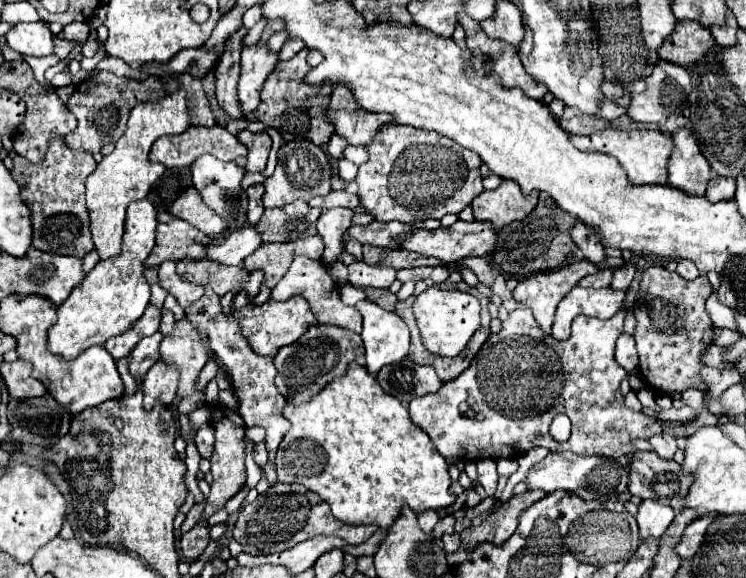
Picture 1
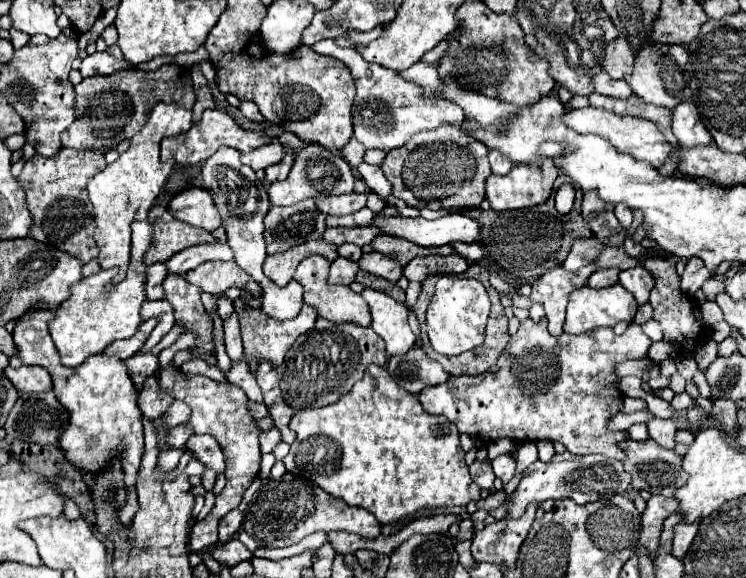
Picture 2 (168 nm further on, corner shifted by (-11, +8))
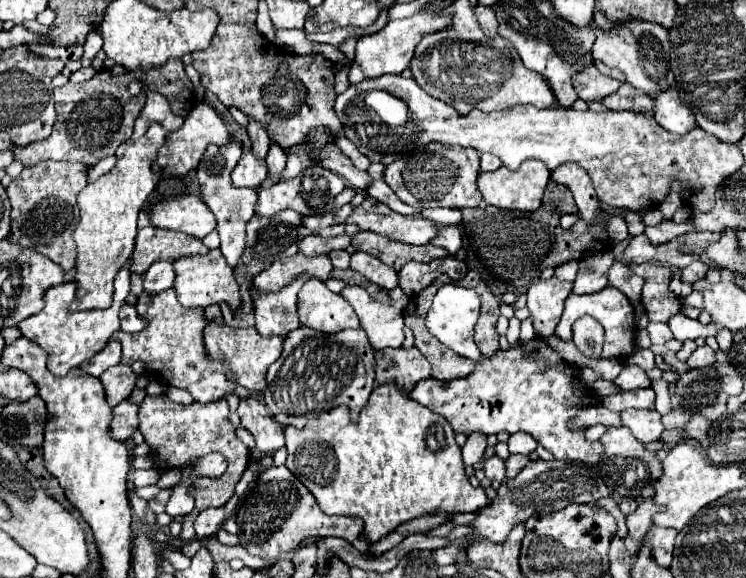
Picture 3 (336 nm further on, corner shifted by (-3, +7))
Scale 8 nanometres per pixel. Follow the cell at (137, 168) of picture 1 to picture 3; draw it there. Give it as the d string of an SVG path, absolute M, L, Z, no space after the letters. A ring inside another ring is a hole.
M152 124L150 130L128 146L126 154L116 162L116 166L98 178L94 184L88 184L80 196L80 222L74 230L74 242L78 248L76 256L76 278L78 284L74 310L96 310L108 308L112 304L114 276L120 272L120 266L128 262L134 250L136 238L136 220L146 198L156 188L160 172L154 168L158 148L164 144L168 130L160 124ZM84 292L84 294L78 294Z

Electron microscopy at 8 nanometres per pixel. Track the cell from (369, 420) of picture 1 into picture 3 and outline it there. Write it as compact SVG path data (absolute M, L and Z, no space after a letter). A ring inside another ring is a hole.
M394 384L374 388L368 404L360 410L358 424L350 422L346 406L338 406L328 414L318 414L316 420L310 418L302 430L288 426L284 436L288 450L286 468L312 492L322 512L362 518L368 542L378 542L382 536L396 530L396 526L424 514L476 512L488 506L484 488L470 486L464 474L460 448L448 420L404 396Z

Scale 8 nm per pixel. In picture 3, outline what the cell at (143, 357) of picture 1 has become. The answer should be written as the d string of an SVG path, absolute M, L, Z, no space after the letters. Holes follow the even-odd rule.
M118 364L118 366L112 366L112 368L104 370L104 374L100 376L100 382L104 386L108 404L110 406L116 406L122 400L126 400L130 396L130 392L134 390L136 374L132 372L130 366Z

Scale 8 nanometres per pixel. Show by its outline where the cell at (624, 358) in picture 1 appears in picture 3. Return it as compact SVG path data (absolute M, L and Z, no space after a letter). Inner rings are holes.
M648 322L648 332L652 338L652 344L666 344L668 340L672 340L672 332L666 324L662 322Z

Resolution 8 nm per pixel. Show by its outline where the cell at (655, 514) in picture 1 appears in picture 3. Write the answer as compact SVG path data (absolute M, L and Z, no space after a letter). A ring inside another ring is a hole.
M646 500L646 502L642 502L632 514L628 514L626 546L628 546L628 552L630 552L632 556L636 556L642 538L646 536L648 528L652 526L652 516L654 516L654 512L658 512L656 504L654 504L652 500Z

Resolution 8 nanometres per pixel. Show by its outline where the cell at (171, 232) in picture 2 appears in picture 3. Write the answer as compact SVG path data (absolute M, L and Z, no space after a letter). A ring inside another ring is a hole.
M140 212L136 246L130 258L132 272L144 274L148 266L152 266L152 262L178 260L182 256L196 256L196 254L208 254L208 248L202 244L202 240L196 240L182 232L154 228L148 214Z

